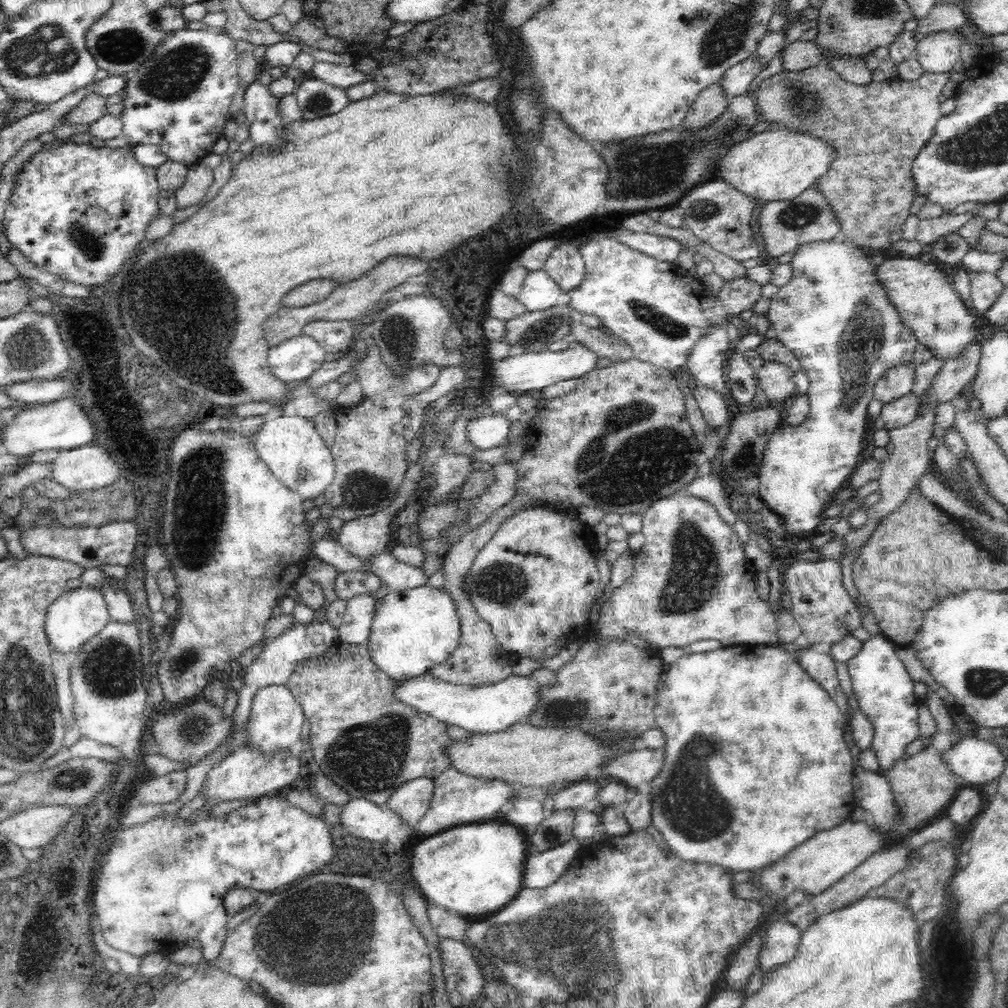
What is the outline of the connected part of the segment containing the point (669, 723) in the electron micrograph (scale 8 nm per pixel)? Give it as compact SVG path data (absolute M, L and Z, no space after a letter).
M775 644L721 646L705 653L682 655L666 672L664 686L657 692L653 711L656 726L664 733L666 742L663 768L651 780L651 824L660 831L669 850L673 850L678 858L686 862L710 862L736 872L756 871L780 860L822 830L838 826L850 818L849 815L857 806L853 794L854 784L851 782L854 758L844 740L846 724L840 707L832 695L799 665L798 658Z

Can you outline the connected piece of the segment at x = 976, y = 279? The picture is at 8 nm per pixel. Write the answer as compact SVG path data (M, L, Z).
M991 271L969 272L971 295L969 306L981 319L982 315L996 302L1003 291L1003 284Z

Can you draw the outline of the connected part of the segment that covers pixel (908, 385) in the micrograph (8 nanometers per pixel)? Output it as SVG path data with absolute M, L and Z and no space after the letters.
M904 362L894 368L888 368L875 384L873 398L879 400L883 405L890 400L896 400L904 394L911 392L914 382L916 362Z

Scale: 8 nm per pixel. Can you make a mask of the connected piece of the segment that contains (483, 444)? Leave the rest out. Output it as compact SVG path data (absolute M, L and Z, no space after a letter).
M485 411L485 414L467 424L467 437L476 450L490 450L505 442L511 424L503 413Z

